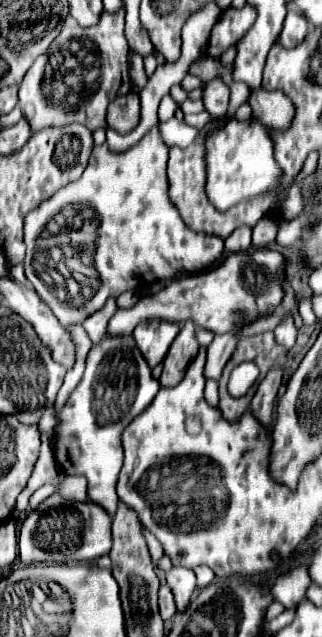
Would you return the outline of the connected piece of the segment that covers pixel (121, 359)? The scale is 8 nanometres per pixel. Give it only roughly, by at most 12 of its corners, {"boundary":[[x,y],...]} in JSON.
{"boundary":[[133,336],[89,350],[55,462],[111,516],[121,434],[161,386]]}

